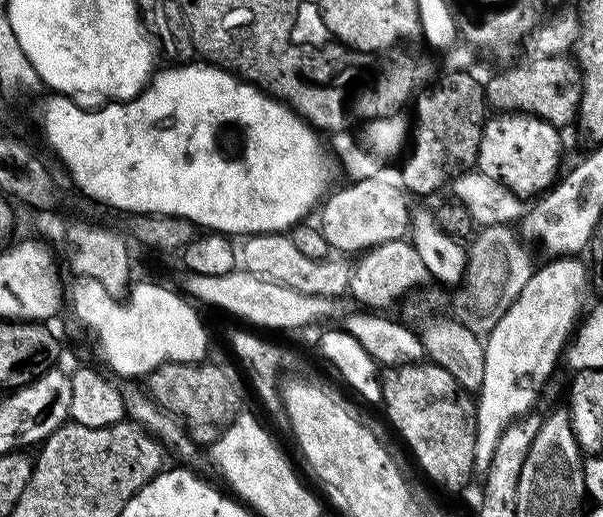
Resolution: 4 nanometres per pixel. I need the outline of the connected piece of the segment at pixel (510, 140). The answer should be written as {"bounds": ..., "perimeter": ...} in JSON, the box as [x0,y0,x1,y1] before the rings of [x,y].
{"bounds":[476,113,562,197],"perimeter":[[[498,113],[487,118],[484,137],[480,141],[480,153],[476,164],[477,170],[488,177],[501,180],[512,193],[521,197],[541,196],[555,186],[554,178],[558,175],[558,166],[562,163],[562,139],[559,128],[552,126],[535,115],[521,113]]]}

